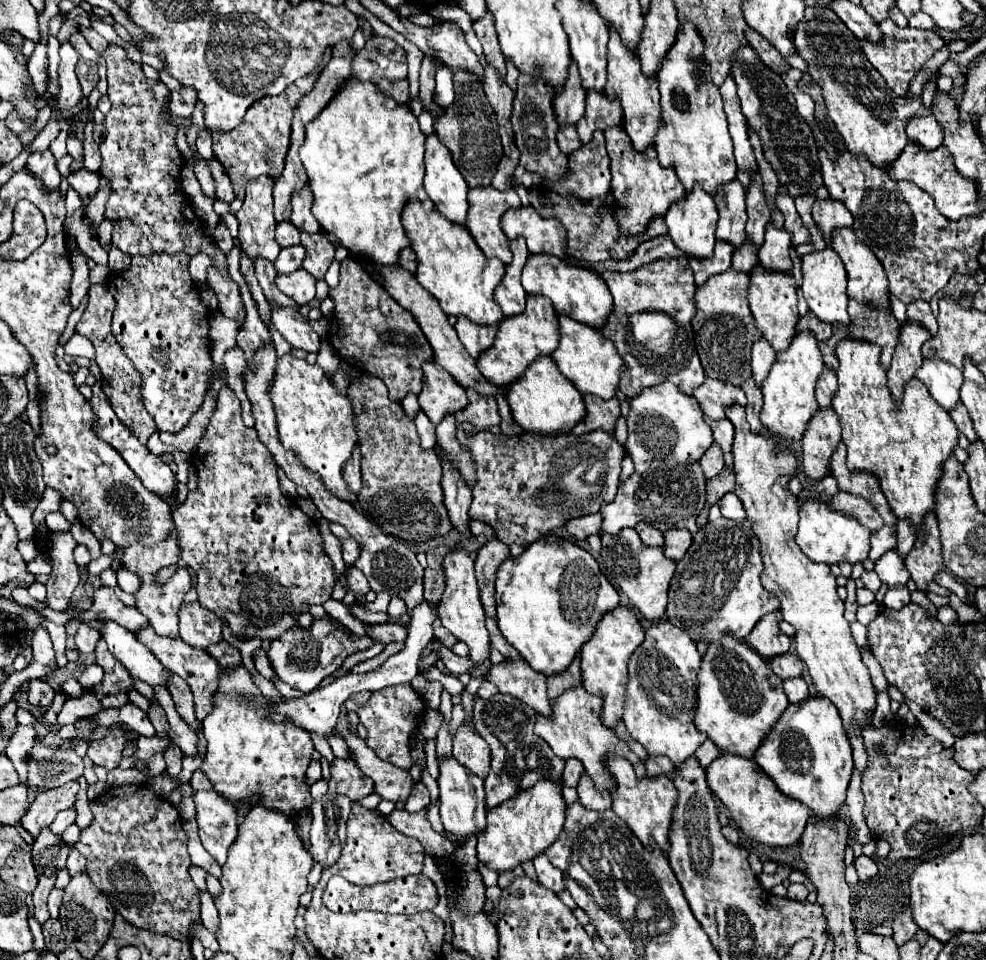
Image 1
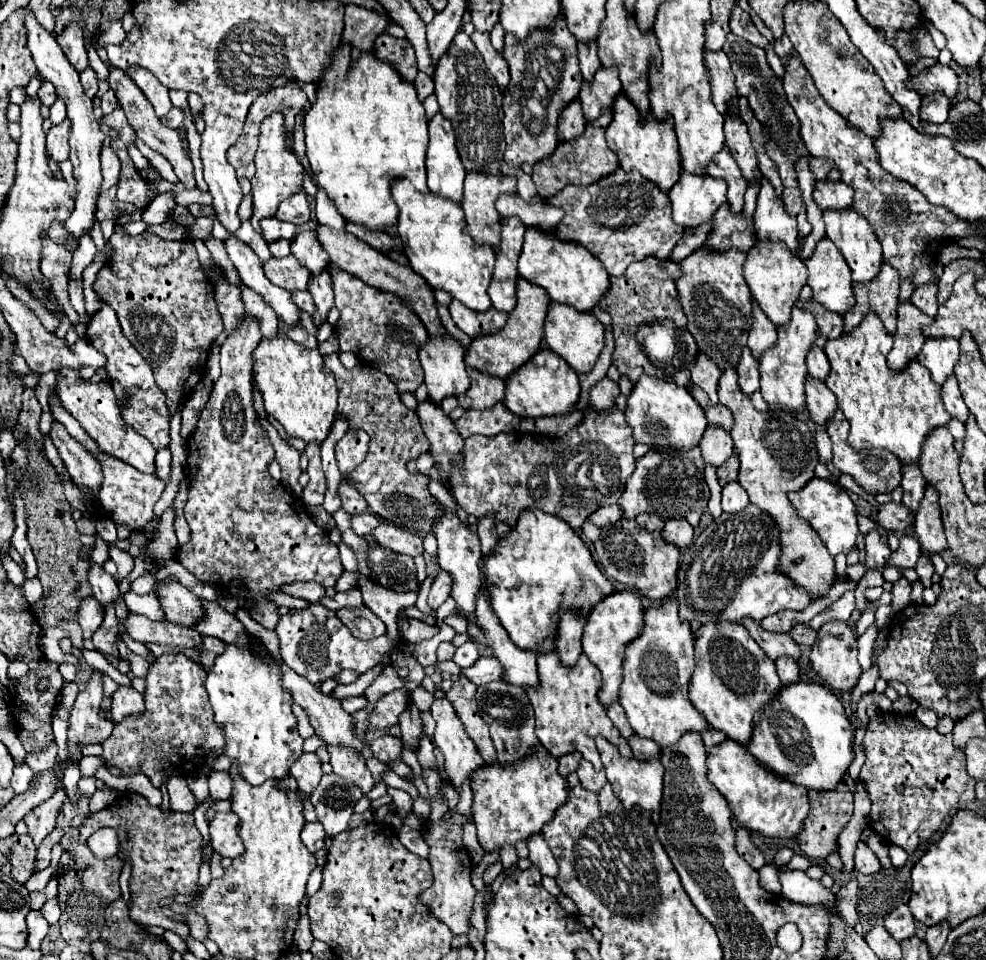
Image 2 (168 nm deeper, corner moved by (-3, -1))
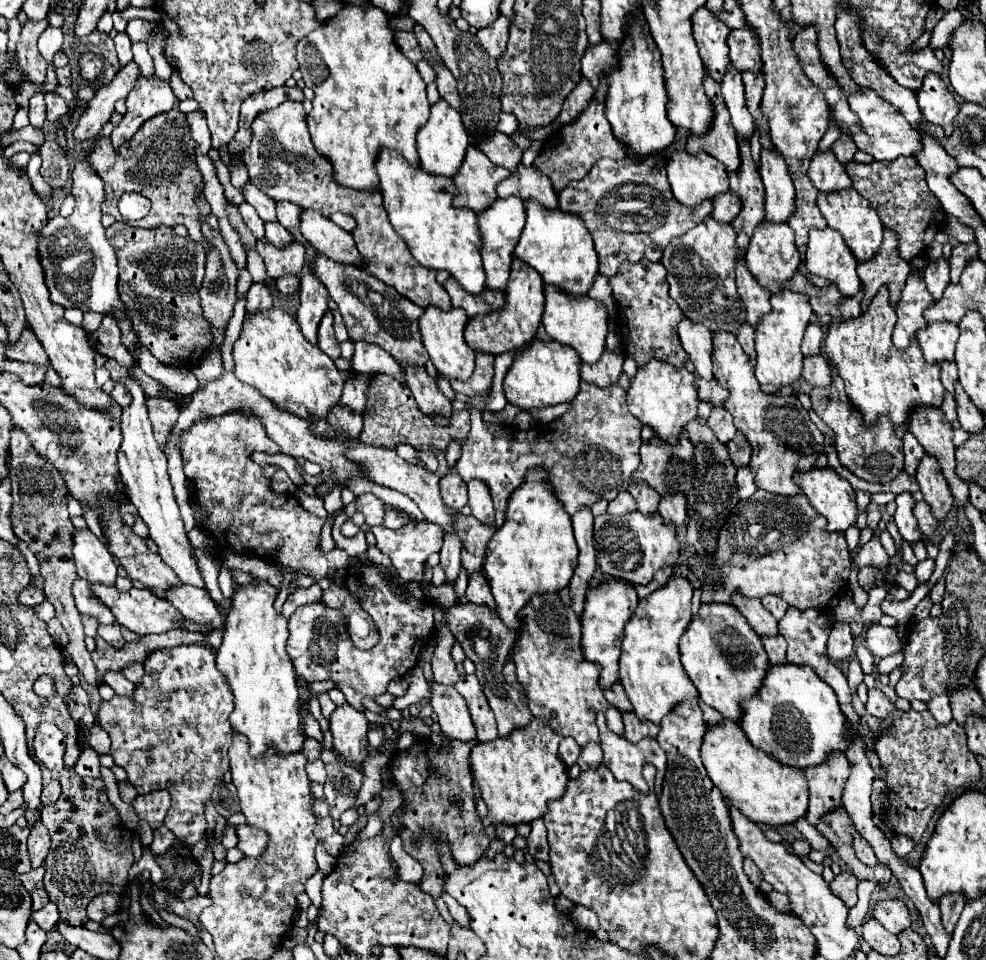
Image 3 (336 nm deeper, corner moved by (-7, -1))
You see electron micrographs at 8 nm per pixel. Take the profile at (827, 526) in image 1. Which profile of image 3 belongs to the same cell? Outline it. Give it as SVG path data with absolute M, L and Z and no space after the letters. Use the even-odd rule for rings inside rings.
M830 468L796 472L796 484L808 496L818 514L828 520L828 530L844 534L856 524L856 496L852 486Z

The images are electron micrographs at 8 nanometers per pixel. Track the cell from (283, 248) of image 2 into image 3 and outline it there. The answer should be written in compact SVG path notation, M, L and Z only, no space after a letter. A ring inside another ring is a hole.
M268 222L266 224L266 240L270 244L274 244L276 248L286 248L288 244L294 242L294 236L284 226L280 226L278 222Z

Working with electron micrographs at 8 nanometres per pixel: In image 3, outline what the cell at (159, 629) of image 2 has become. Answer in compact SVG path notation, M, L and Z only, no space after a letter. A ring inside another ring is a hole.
M92 584L92 590L112 610L118 624L136 632L138 636L168 632L168 630L180 628L180 624L182 624L180 612L176 612L176 608L172 608L172 604L168 600L156 600L156 596L152 596L152 592L146 592L144 588L132 588L128 592L118 592L116 588L108 588L108 586L102 586L102 584Z

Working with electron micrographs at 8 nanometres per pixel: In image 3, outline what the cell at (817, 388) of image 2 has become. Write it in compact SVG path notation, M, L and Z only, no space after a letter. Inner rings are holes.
M806 356L802 378L812 388L816 388L816 386L828 388L832 384L832 374L830 374L830 368L828 368L828 362L824 360L824 356Z

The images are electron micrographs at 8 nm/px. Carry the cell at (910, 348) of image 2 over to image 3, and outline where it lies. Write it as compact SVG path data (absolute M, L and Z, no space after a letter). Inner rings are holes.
M910 274L906 280L906 286L902 290L902 298L896 306L898 322L892 334L892 342L896 348L908 348L910 340L926 326L926 320L922 312L934 304L932 296L928 296L928 290L924 288L924 280Z

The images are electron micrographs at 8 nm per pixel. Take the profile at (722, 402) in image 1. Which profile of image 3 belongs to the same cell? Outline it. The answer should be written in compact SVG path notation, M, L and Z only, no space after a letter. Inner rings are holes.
M684 318L678 326L678 336L680 336L680 342L682 342L684 350L688 352L688 358L694 364L696 372L708 382L714 380L712 332L708 332L708 328L704 328L704 324L692 324L692 322L688 322L688 318Z

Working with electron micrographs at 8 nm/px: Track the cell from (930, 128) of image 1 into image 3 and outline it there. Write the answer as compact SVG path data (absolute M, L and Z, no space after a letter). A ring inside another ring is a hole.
M928 74L922 88L916 92L916 98L926 122L942 126L946 134L952 134L952 122L958 114L958 102L946 88L944 80L936 74Z

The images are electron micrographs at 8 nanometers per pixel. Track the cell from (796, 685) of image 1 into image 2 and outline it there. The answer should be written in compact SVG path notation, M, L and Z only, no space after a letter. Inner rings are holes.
M780 658L774 662L776 664L776 672L782 680L782 684L790 684L790 682L796 682L800 680L800 670L798 670L798 664L796 660L788 660L788 658Z

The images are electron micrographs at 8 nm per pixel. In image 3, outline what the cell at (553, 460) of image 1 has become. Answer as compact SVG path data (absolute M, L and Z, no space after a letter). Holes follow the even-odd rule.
M505 352L495 356L494 362L494 378L491 393L485 408L474 408L470 405L470 398L462 393L456 393L454 400L466 402L466 408L470 412L472 418L472 430L470 436L466 440L466 444L462 446L462 454L456 462L456 472L464 482L470 480L482 480L492 496L494 508L504 512L508 508L508 500L510 494L522 486L524 476L530 468L542 468L546 472L546 480L554 490L554 496L562 502L564 510L574 516L580 508L590 508L592 504L596 504L598 500L606 498L606 500L614 500L620 492L628 490L630 486L630 476L632 472L638 468L640 464L640 430L642 424L630 414L628 404L626 404L626 392L616 384L616 388L596 388L592 384L580 384L580 392L576 394L576 398L572 400L572 410L566 412L562 418L550 422L550 424L542 424L538 428L532 428L528 432L522 432L514 426L500 426L500 424L490 424L482 418L485 411L500 411L506 404L507 400L503 391L503 380L509 370L515 352Z

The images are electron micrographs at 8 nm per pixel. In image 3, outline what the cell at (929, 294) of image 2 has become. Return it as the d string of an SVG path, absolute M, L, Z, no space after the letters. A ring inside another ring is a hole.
M938 258L936 262L930 262L926 266L924 282L926 282L926 288L928 288L928 292L932 294L934 300L940 300L942 298L942 292L950 284L948 272L950 272L950 266L948 266L948 262L944 258Z

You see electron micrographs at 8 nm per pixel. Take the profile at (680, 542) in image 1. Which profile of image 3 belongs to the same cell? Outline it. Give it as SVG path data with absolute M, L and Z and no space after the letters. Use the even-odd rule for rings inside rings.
M666 496L660 500L658 514L664 518L666 524L674 524L676 528L686 522L686 498L684 496Z

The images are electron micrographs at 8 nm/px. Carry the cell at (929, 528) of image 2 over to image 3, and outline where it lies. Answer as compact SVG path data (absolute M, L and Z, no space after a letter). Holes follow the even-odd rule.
M924 456L918 470L916 470L916 480L920 484L920 492L924 494L924 502L930 504L934 518L938 520L938 524L946 522L948 512L952 510L952 494L948 488L948 482L944 480L940 466L936 464L936 460L932 460L932 456Z

